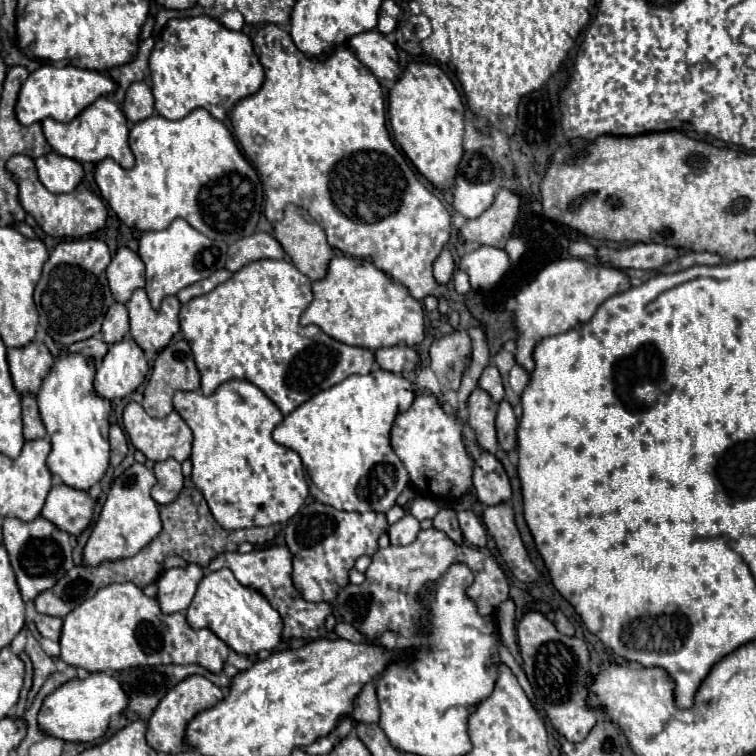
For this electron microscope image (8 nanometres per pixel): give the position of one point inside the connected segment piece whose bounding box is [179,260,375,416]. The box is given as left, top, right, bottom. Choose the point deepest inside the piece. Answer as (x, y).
(248, 328)

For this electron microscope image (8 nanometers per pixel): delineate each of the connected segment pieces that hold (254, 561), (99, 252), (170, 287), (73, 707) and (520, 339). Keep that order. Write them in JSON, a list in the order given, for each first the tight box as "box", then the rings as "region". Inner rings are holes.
[{"box":[209,546,331,640],"region":[[[273,546],[273,548],[265,548],[265,550],[253,550],[249,554],[239,554],[239,552],[227,552],[223,556],[217,556],[211,564],[209,570],[221,570],[221,568],[229,568],[235,578],[239,580],[239,584],[257,590],[259,594],[263,594],[269,604],[281,614],[283,618],[283,636],[285,638],[303,638],[303,640],[319,640],[321,636],[327,636],[325,630],[325,618],[331,614],[331,604],[327,602],[319,602],[319,604],[311,604],[305,602],[301,598],[301,594],[295,590],[293,582],[291,582],[291,552],[285,546]]]},{"box":[35,238,115,346],"region":[[[97,238],[63,240],[51,252],[43,266],[43,276],[35,288],[35,302],[39,308],[39,324],[57,344],[71,346],[99,334],[103,316],[115,302],[105,276],[109,262],[109,248]]]},{"box":[139,218,225,308],"region":[[[177,218],[169,228],[159,232],[145,232],[139,238],[139,256],[147,268],[147,294],[153,308],[159,308],[161,300],[169,294],[177,294],[181,288],[209,278],[217,266],[225,266],[225,242],[211,240],[189,226],[183,218]]]},{"box":[37,672,127,742],"region":[[[93,672],[85,680],[73,678],[55,688],[43,700],[37,720],[39,728],[47,736],[55,736],[65,742],[93,742],[105,734],[109,718],[113,714],[121,714],[125,708],[127,708],[127,696],[123,696],[121,684],[105,672]]]},{"box":[515,258,629,372],"region":[[[563,258],[563,262],[547,264],[533,282],[525,284],[515,294],[515,328],[517,328],[517,354],[515,360],[521,368],[531,372],[533,364],[533,348],[539,340],[547,336],[555,336],[575,328],[591,320],[599,304],[613,294],[625,292],[629,288],[629,278],[625,272],[617,268],[605,268],[581,258]]]}]

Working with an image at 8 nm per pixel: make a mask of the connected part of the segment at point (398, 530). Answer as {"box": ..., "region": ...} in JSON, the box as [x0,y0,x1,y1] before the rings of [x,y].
{"box":[389,514,419,546],"region":[[[411,514],[403,516],[399,522],[395,522],[391,528],[389,528],[389,538],[391,538],[391,544],[393,546],[403,546],[403,544],[411,544],[417,534],[419,534],[419,520],[413,518]]]}

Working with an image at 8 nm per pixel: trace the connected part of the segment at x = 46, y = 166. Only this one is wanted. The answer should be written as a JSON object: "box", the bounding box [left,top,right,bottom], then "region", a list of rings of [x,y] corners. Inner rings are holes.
{"box":[35,152,85,194],"region":[[[49,152],[41,158],[37,158],[35,166],[39,172],[41,184],[49,192],[55,192],[55,194],[75,190],[79,186],[79,182],[85,178],[81,162],[77,162],[73,158],[59,156],[55,152]]]}

